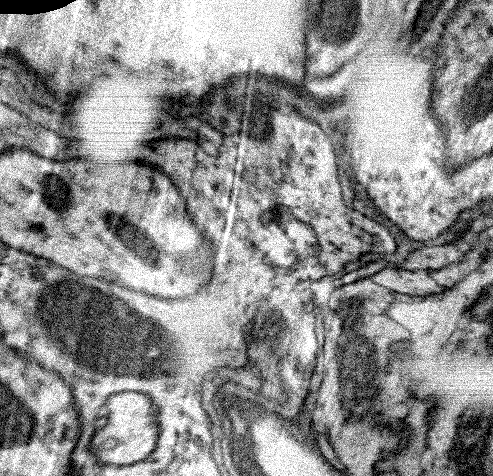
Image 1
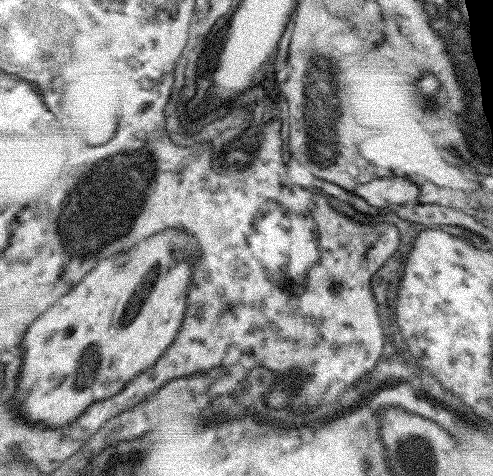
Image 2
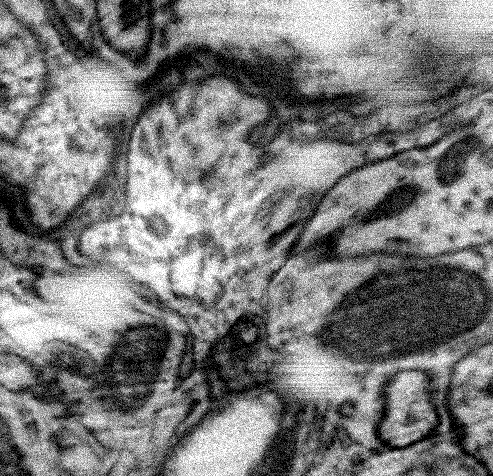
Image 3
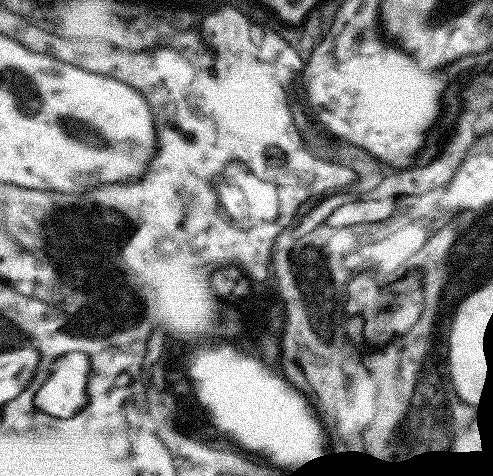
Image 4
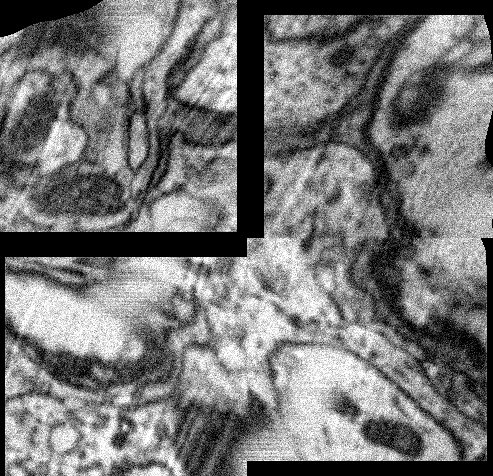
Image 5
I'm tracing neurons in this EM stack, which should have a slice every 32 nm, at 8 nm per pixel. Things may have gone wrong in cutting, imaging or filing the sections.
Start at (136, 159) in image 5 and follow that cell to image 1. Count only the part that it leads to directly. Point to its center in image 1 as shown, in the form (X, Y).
(420, 285)

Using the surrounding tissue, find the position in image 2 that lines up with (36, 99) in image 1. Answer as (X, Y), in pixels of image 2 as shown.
(90, 460)

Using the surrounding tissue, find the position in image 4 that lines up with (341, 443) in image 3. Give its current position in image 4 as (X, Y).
(127, 410)

